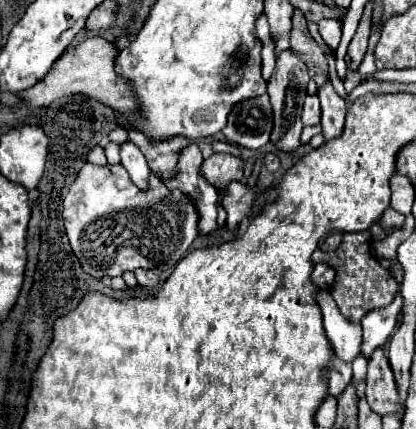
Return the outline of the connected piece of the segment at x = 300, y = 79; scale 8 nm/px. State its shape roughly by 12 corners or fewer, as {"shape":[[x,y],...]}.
{"shape":[[292,50],[276,60],[268,82],[274,112],[270,142],[282,152],[300,146],[308,82]]}

